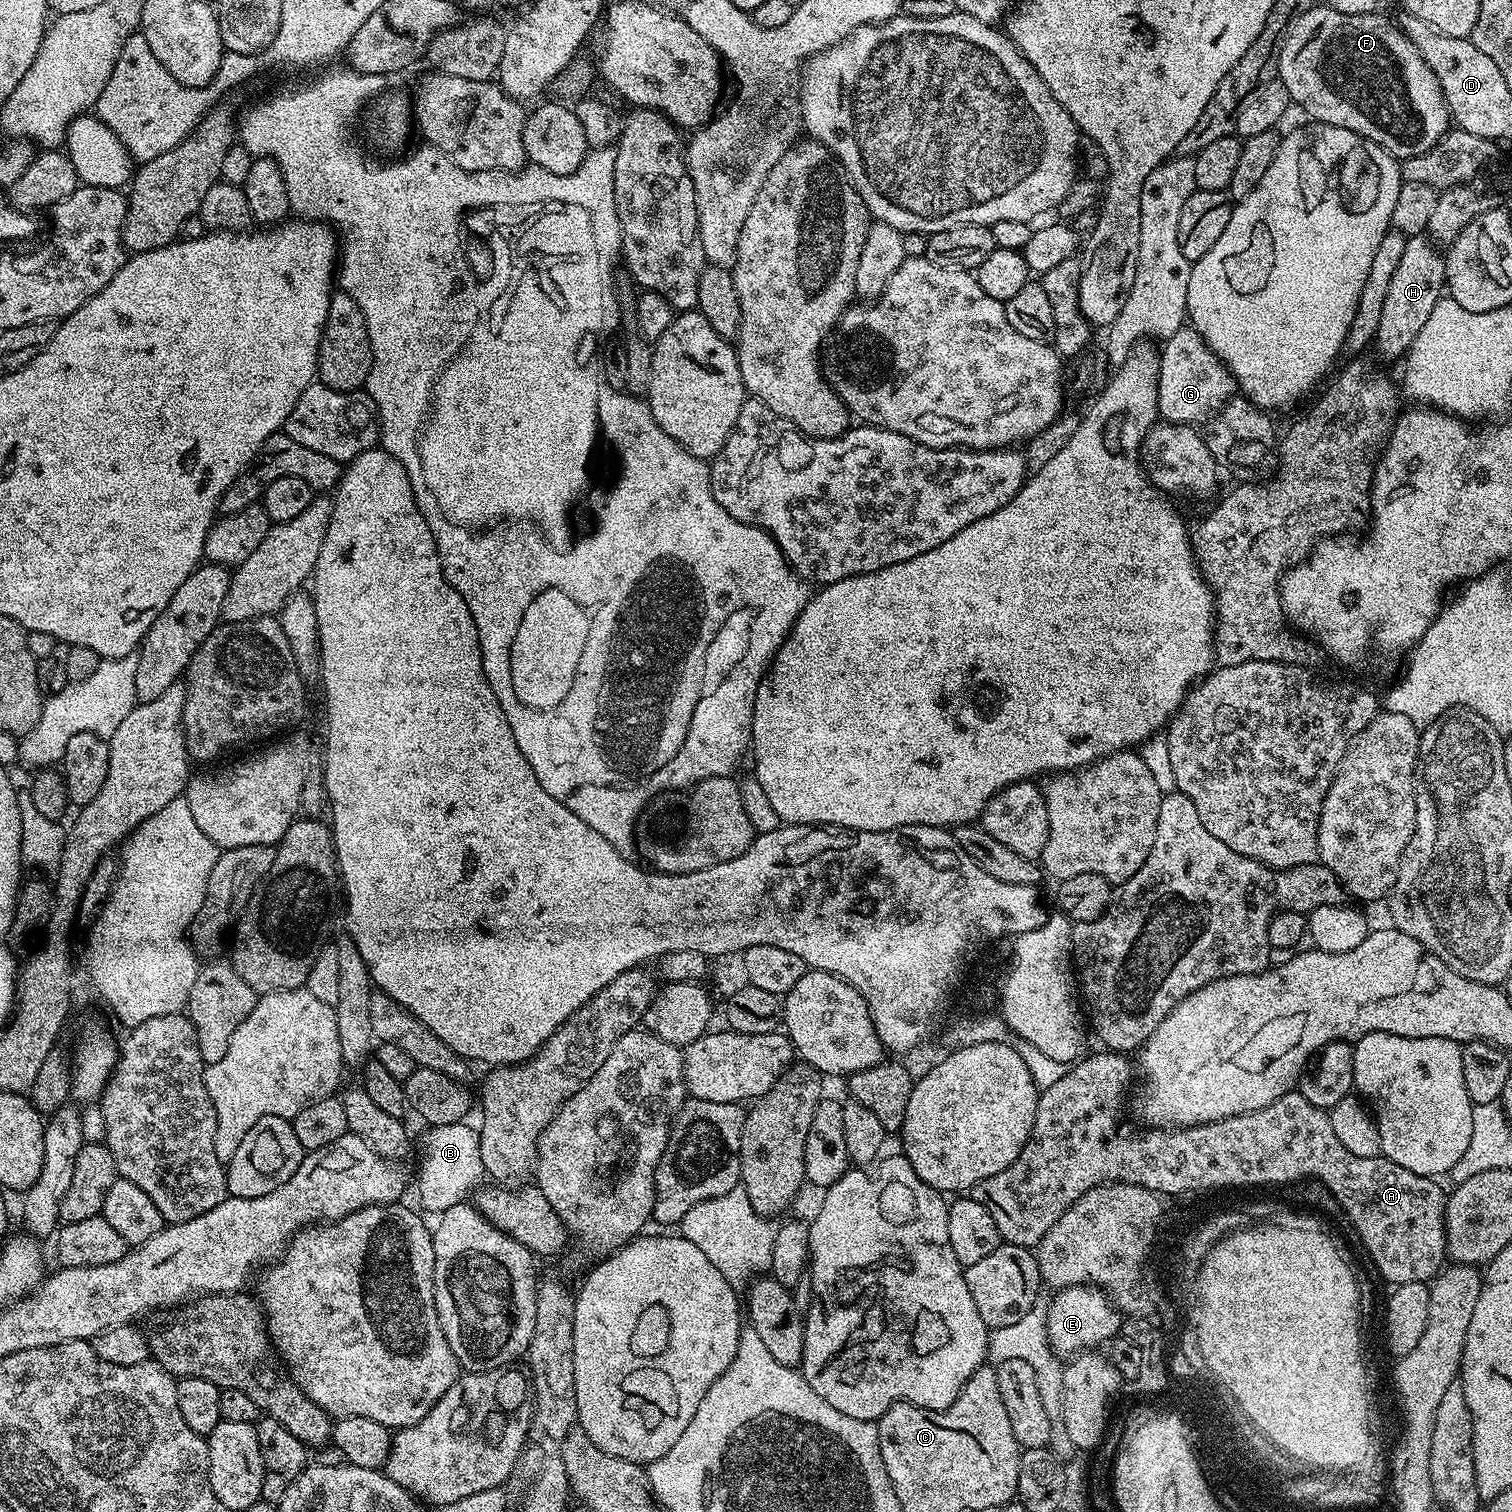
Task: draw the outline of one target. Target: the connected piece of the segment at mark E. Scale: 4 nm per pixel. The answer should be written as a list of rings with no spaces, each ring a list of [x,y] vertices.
[[[1079,1284],[1069,1288],[1061,1288],[1055,1293],[1053,1300],[1047,1301],[1048,1345],[1056,1351],[1060,1358],[1071,1358],[1100,1346],[1100,1343],[1119,1337],[1122,1314],[1112,1303],[1107,1292],[1091,1284]]]

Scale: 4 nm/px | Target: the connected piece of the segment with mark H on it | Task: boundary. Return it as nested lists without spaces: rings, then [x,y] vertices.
[[[1427,235],[1409,236],[1406,251],[1398,262],[1394,279],[1390,281],[1374,341],[1374,348],[1386,359],[1399,361],[1407,353],[1414,338],[1418,338],[1418,330],[1422,330],[1423,324],[1430,319],[1434,306],[1438,306],[1438,302],[1445,295],[1448,279],[1445,253]]]

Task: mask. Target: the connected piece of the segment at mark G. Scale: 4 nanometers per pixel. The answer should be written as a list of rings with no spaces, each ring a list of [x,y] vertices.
[[[1191,326],[1179,328],[1163,341],[1164,348],[1159,349],[1160,365],[1158,366],[1158,416],[1169,424],[1199,425],[1207,421],[1217,410],[1223,408],[1227,400],[1233,399],[1237,391],[1236,377],[1206,346],[1206,342]]]

